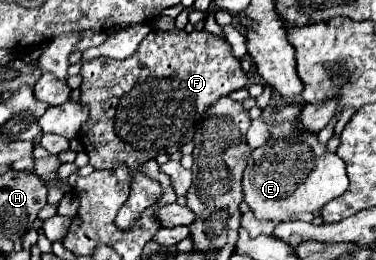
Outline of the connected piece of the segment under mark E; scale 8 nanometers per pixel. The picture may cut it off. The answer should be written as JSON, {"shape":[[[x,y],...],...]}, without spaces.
{"shape":[[[286,103],[280,105],[280,111],[274,115],[272,125],[272,137],[264,147],[254,149],[250,155],[250,163],[244,171],[244,201],[254,211],[254,217],[260,221],[290,221],[298,213],[320,213],[320,209],[332,201],[334,197],[340,197],[348,189],[348,177],[346,177],[346,165],[336,153],[328,153],[326,145],[320,145],[316,141],[316,135],[302,133],[296,129],[296,117],[300,113],[298,103]]]}

